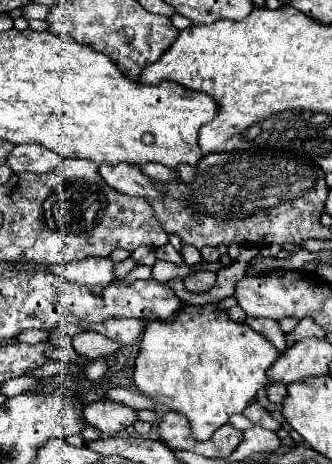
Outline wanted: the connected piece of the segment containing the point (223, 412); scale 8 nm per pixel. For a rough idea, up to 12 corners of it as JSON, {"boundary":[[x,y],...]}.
{"boundary":[[215,305],[145,327],[133,381],[207,441],[281,353]]}

